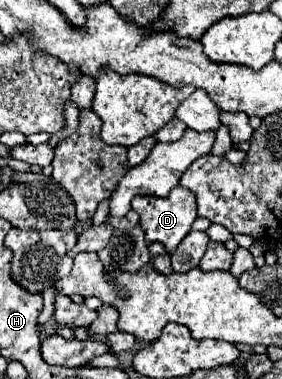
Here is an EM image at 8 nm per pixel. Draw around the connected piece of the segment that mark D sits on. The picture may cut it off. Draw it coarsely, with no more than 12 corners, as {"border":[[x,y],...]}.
{"border":[[177,185],[169,197],[131,201],[147,243],[173,253],[197,217],[195,197]]}

